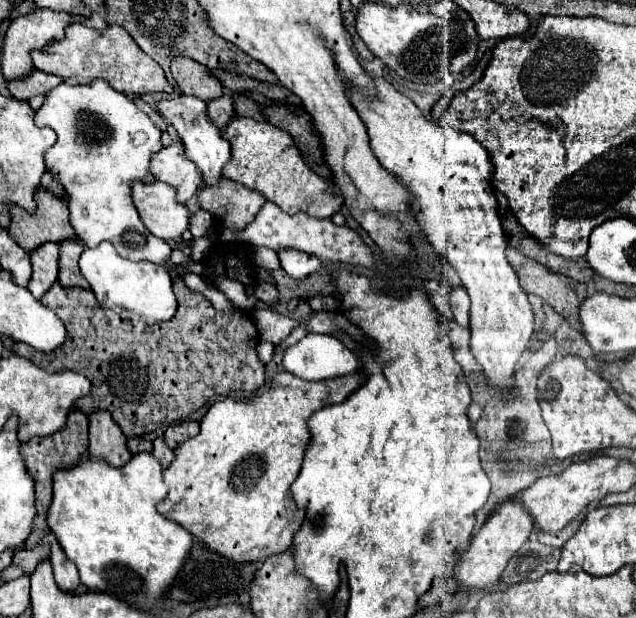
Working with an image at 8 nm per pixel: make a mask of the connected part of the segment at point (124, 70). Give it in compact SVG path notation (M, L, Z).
M72 23L66 29L66 37L62 41L50 43L46 49L34 51L30 55L36 69L58 75L64 81L92 83L94 79L104 79L120 93L172 93L172 85L168 83L162 67L152 57L148 57L120 25L108 25L104 31L98 31L82 23Z

